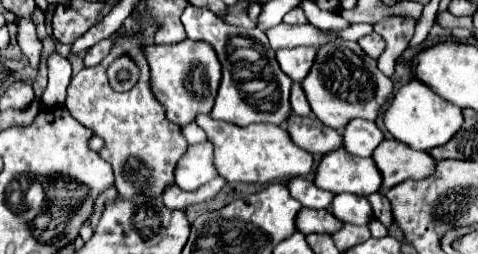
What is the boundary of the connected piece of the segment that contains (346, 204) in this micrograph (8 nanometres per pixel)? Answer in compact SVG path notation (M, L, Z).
M337 194L331 212L345 224L355 226L367 226L373 220L373 210L367 198L355 196L355 194Z

